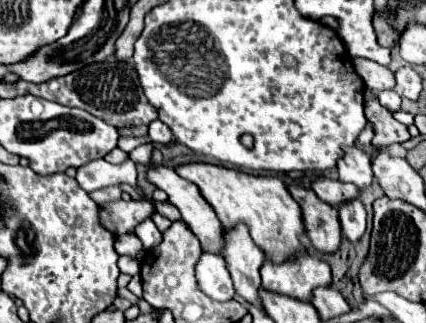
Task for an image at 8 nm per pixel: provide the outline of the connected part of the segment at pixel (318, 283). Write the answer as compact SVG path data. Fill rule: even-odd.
M302 255L296 263L274 265L270 259L264 261L262 287L272 293L280 293L298 301L310 301L316 287L330 287L332 275L328 263Z

